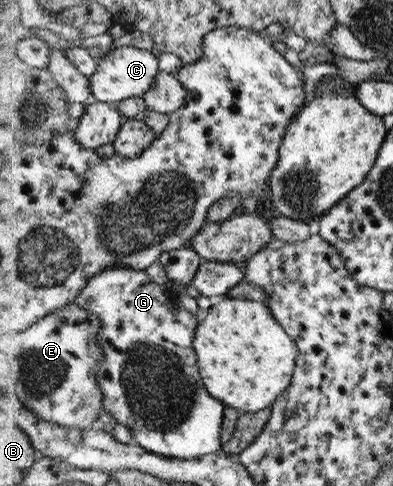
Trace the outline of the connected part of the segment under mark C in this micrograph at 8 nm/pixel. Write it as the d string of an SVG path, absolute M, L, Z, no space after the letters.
M133 46L111 50L110 54L103 56L99 70L91 79L94 97L98 102L108 102L113 105L118 105L131 98L144 97L147 91L155 86L160 72L159 56L155 55L152 50Z

